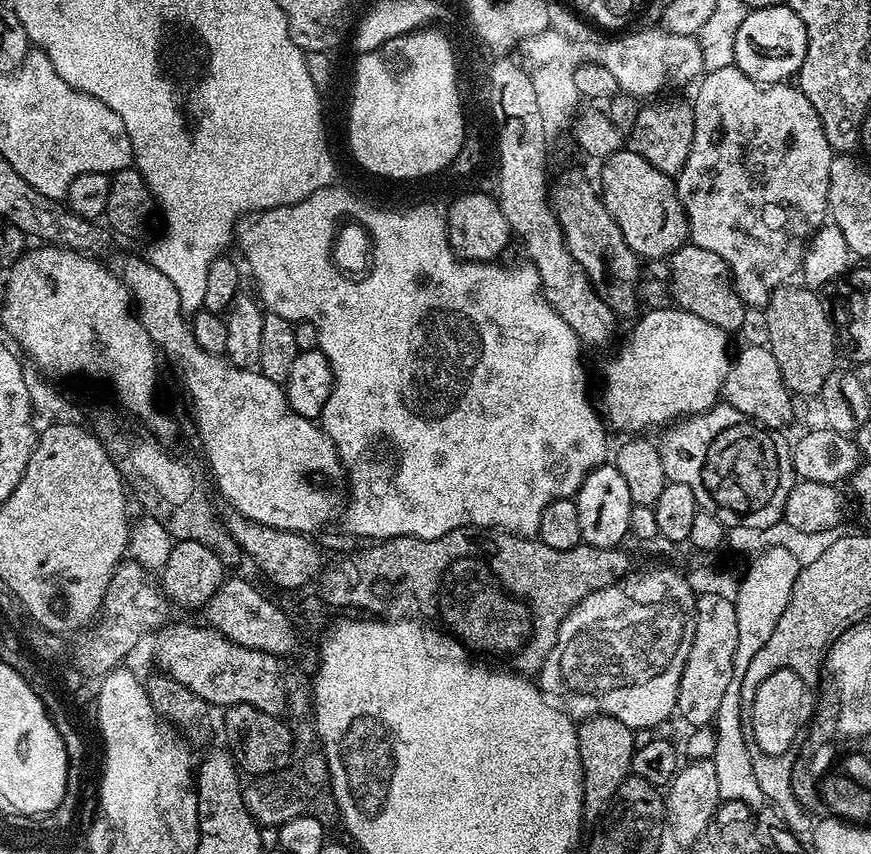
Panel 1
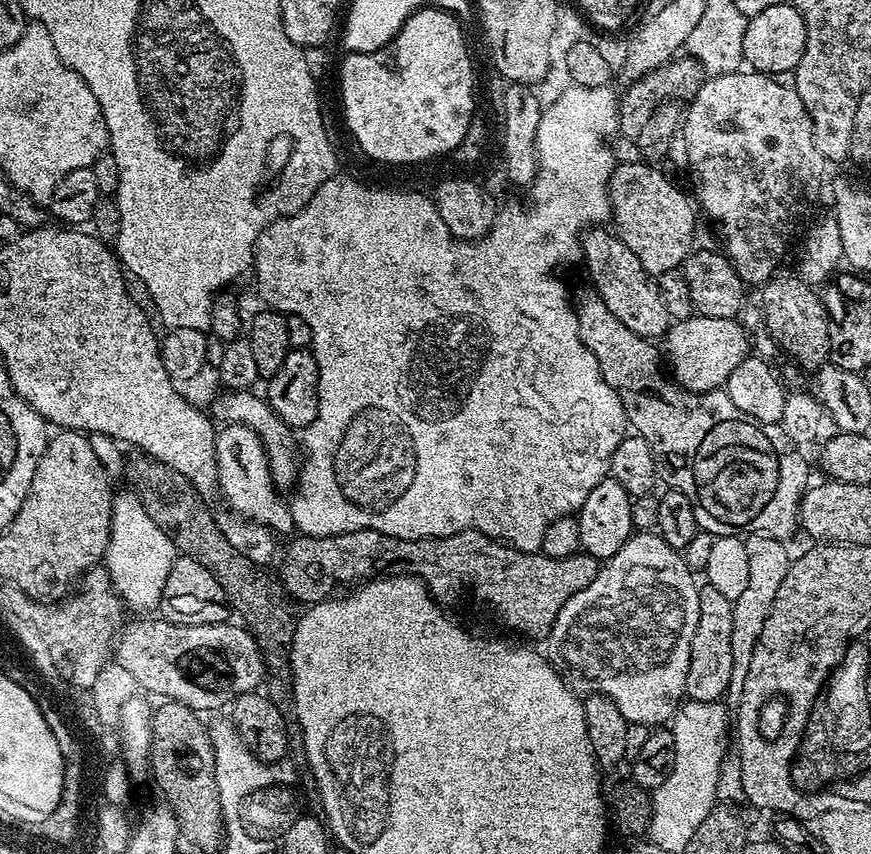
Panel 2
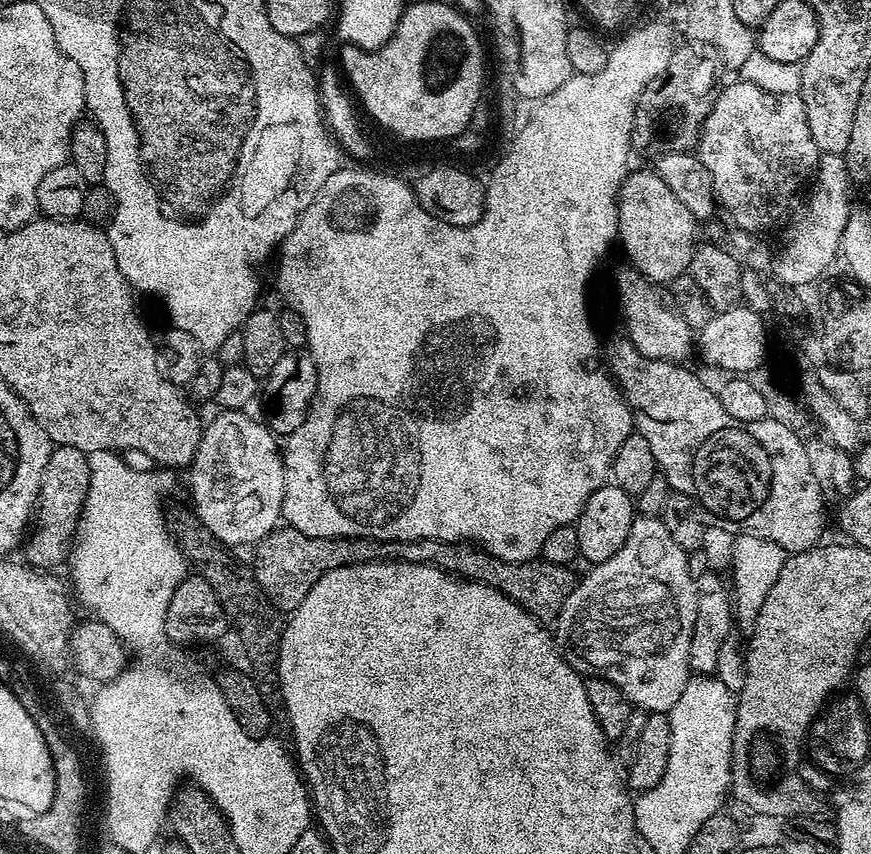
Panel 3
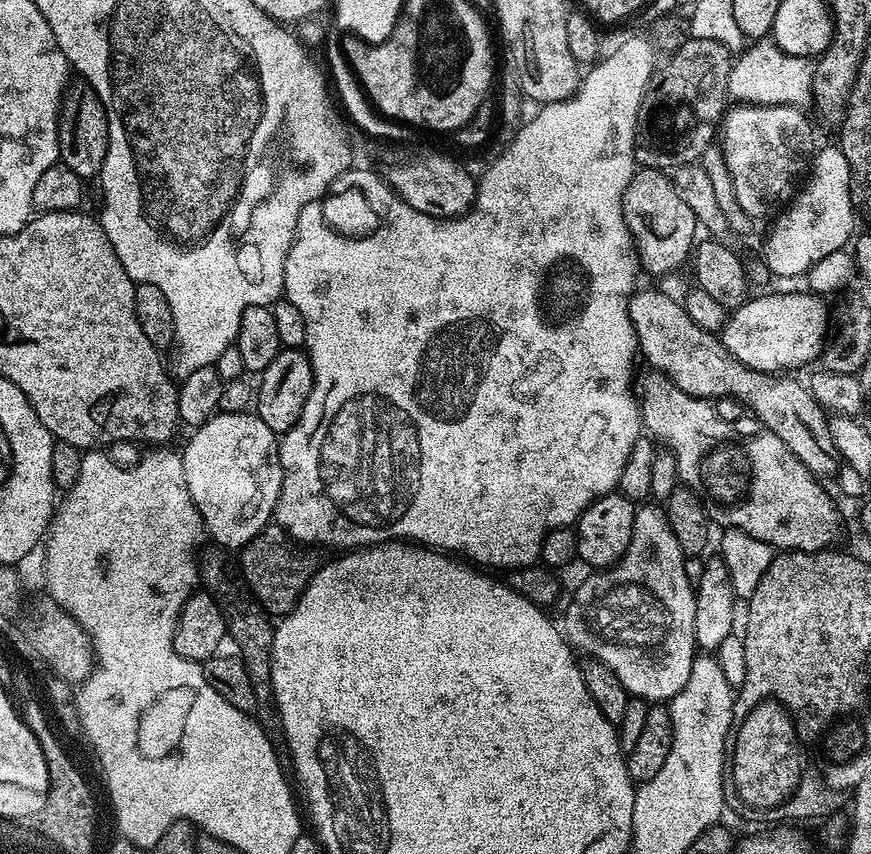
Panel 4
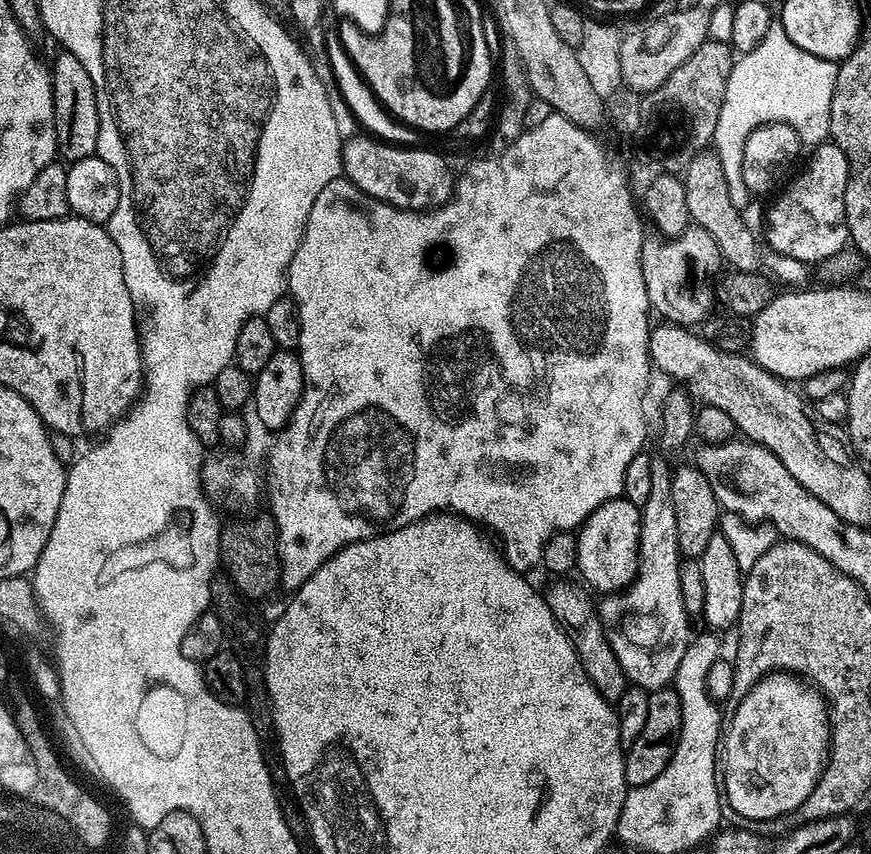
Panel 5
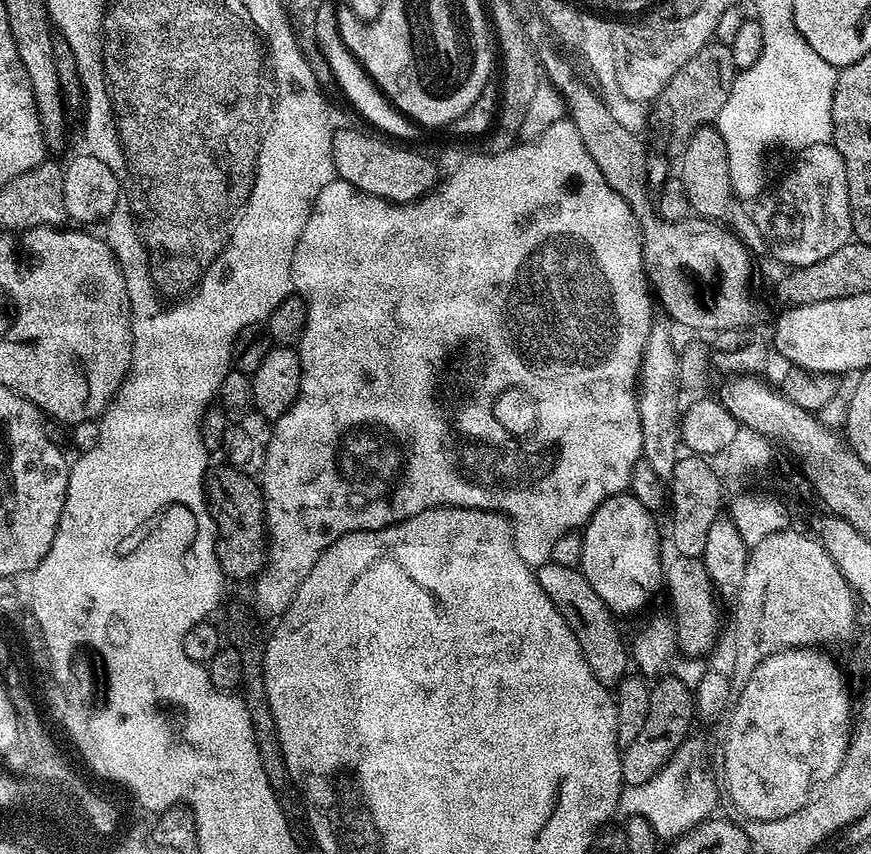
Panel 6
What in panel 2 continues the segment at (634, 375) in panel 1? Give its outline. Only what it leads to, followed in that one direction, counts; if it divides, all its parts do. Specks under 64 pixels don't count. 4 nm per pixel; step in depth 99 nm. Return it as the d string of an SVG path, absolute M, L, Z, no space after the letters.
M693 314L685 320L675 321L669 327L666 333L666 341L668 340L666 360L670 365L671 375L680 387L687 388L690 392L715 392L728 381L730 374L734 374L734 366L738 366L738 362L742 362L750 354L750 336L744 333L740 322L736 318L710 318Z

